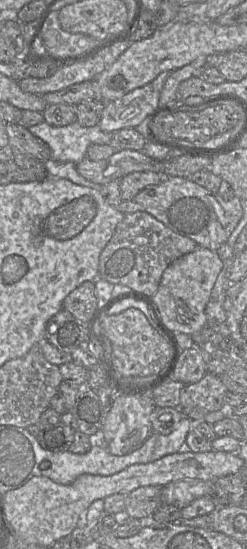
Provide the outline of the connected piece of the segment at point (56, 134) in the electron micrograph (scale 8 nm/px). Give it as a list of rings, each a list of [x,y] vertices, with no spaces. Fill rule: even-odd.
[[[43,121],[28,130],[48,145],[54,161],[75,164],[86,157],[89,145],[110,145],[113,137],[113,133],[102,131],[98,124],[84,127],[77,121],[62,127],[51,126]]]

